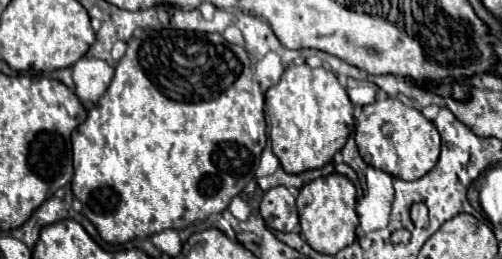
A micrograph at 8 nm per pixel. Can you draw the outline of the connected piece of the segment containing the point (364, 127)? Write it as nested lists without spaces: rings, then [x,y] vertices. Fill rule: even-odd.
[[[392,97],[378,99],[362,109],[356,123],[356,145],[368,165],[404,181],[424,177],[438,163],[440,155],[440,135],[436,127],[418,109]]]

